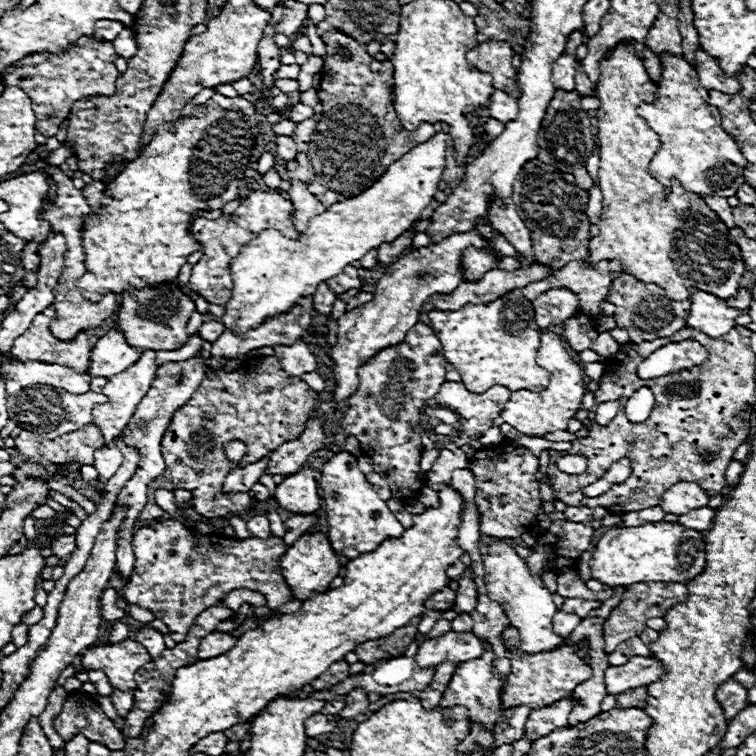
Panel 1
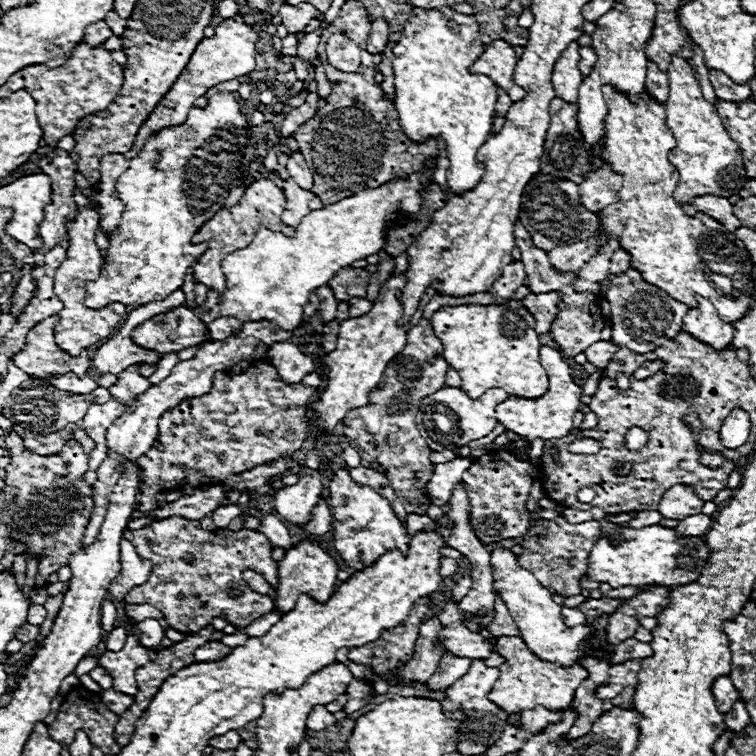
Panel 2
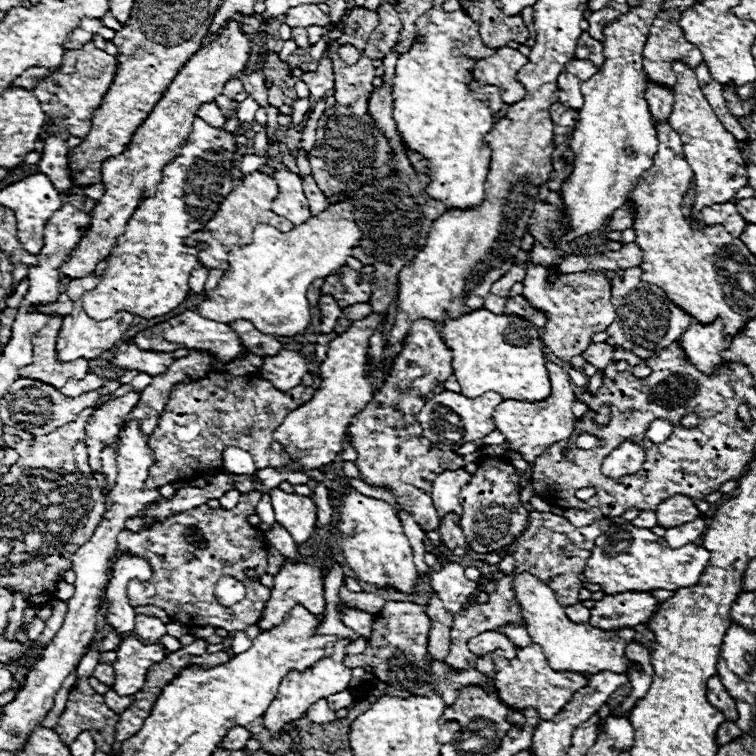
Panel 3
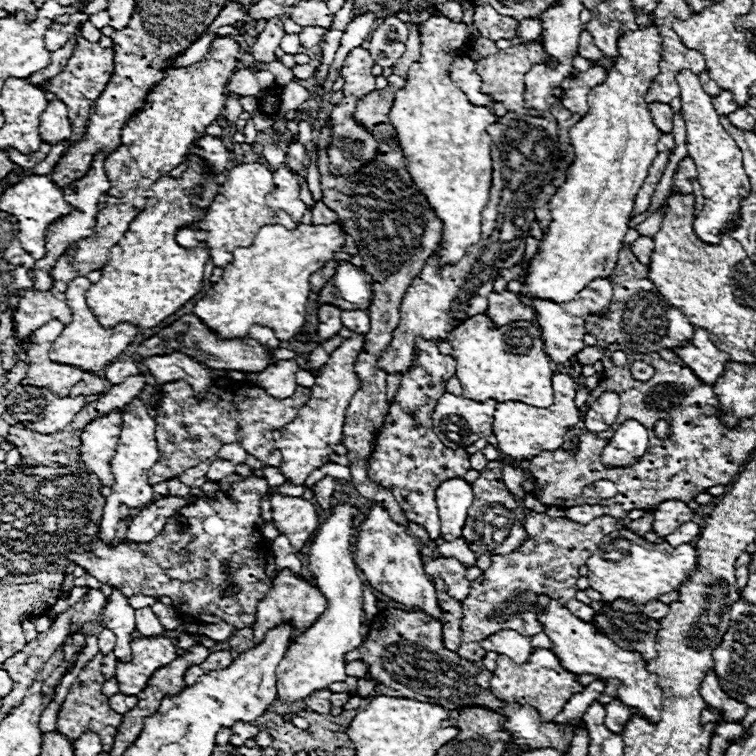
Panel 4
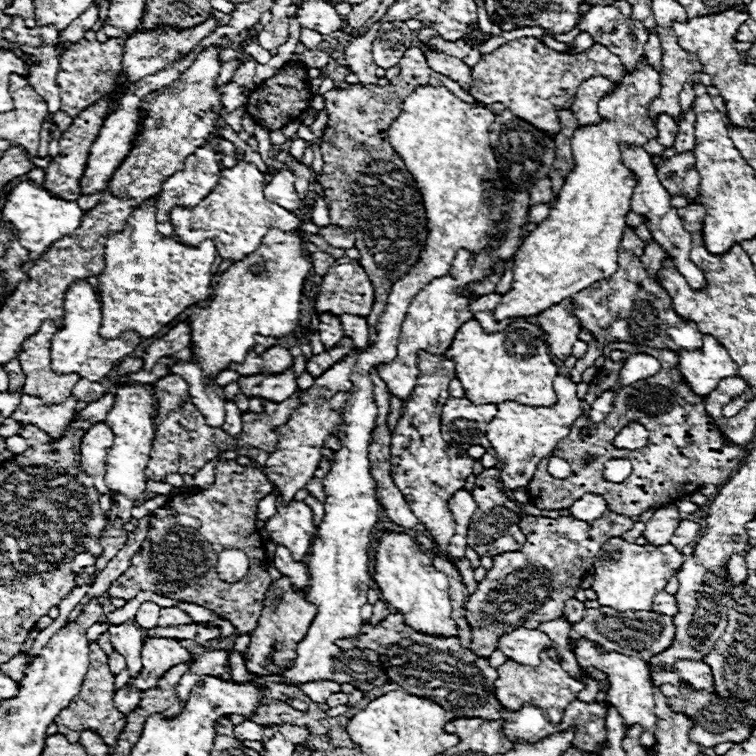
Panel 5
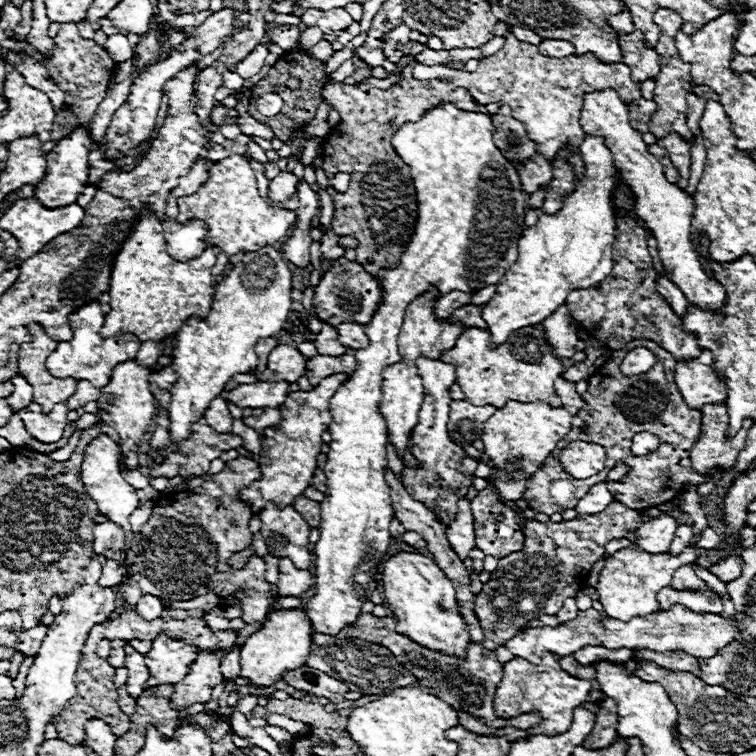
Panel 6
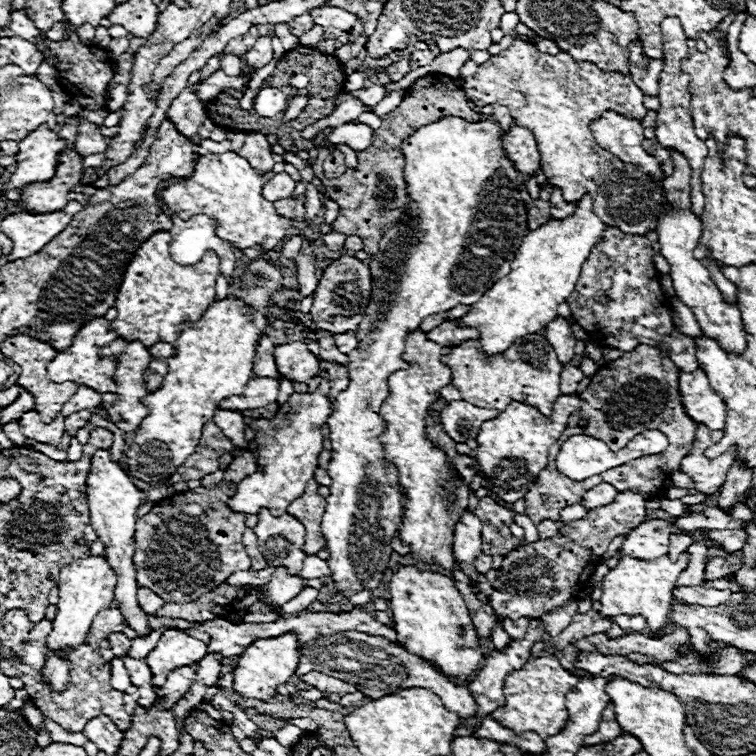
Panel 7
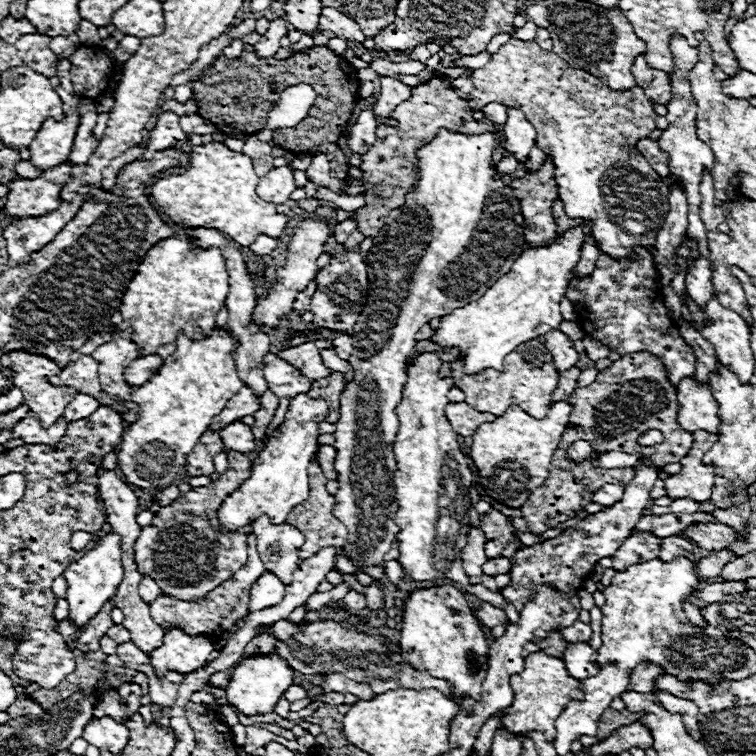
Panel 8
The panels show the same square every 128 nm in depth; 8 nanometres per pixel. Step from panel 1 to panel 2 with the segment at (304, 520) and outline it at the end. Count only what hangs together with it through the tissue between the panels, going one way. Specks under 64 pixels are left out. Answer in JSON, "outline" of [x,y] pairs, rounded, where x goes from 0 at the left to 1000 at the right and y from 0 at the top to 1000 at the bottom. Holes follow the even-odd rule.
{"outline":[[[423,659],[423,664],[418,667],[418,672],[413,675],[413,688],[410,688],[405,696],[399,696],[399,701],[410,704],[410,706],[426,709],[426,706],[431,706],[437,698],[439,698],[439,677],[437,677],[431,661]]]}

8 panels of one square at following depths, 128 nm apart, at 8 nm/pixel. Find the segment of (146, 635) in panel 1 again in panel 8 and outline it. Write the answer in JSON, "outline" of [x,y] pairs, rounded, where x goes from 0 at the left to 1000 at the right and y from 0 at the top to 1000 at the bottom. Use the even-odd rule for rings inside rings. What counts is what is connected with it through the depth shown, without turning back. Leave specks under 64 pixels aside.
{"outline":[[[190,759],[190,762],[188,762],[188,770],[185,770],[183,786],[185,786],[185,791],[190,791],[190,796],[201,799],[201,796],[209,791],[209,786],[212,786],[212,775],[209,775],[198,762]]]}

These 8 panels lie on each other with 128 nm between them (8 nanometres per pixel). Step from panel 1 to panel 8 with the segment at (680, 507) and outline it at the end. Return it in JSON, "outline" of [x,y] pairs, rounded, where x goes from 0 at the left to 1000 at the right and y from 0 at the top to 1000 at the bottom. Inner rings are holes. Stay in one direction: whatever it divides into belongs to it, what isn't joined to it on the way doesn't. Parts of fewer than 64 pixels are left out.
{"outline":[[[841,704],[836,709],[831,709],[825,714],[825,720],[820,722],[820,728],[812,733],[812,754],[828,754],[836,746],[844,743],[857,743],[870,738],[873,733],[873,712],[862,709],[862,706],[852,706],[852,704]]]}

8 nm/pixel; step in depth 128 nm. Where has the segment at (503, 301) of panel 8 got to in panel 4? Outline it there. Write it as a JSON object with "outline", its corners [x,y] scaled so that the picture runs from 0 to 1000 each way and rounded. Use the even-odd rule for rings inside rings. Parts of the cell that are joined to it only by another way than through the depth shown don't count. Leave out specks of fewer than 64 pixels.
{"outline":[[[847,37],[841,42],[828,42],[817,53],[820,77],[812,79],[812,93],[804,95],[799,111],[783,116],[778,122],[778,151],[754,169],[754,190],[759,196],[759,214],[749,228],[749,241],[738,249],[730,262],[730,294],[717,310],[712,333],[701,344],[701,354],[696,368],[690,370],[693,384],[688,386],[696,394],[714,394],[730,399],[751,399],[759,389],[765,389],[778,373],[788,368],[804,368],[812,360],[817,347],[817,331],[823,328],[825,310],[831,304],[833,283],[839,275],[839,262],[849,249],[857,222],[868,209],[868,188],[876,175],[865,167],[857,138],[852,127],[862,114],[862,103],[873,98],[873,45],[870,37]]]}

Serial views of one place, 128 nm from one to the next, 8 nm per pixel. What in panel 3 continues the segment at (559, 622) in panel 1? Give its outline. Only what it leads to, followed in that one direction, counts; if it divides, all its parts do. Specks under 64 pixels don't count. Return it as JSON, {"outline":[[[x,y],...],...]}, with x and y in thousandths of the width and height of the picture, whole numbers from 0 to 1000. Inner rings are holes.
{"outline":[[[767,796],[749,802],[749,812],[751,812],[751,817],[757,817],[757,823],[778,823],[780,820],[780,807],[775,802],[770,802]]]}

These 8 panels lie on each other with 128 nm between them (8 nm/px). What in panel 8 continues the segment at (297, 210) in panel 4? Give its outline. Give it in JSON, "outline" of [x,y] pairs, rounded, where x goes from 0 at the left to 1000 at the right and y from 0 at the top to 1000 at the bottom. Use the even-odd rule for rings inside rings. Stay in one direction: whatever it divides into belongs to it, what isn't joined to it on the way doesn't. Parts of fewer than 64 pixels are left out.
{"outline":[[[381,220],[360,222],[352,233],[344,235],[339,246],[339,257],[352,267],[362,267],[362,270],[376,270],[378,265],[384,265],[384,257],[389,251],[392,246],[386,235],[386,222]]]}

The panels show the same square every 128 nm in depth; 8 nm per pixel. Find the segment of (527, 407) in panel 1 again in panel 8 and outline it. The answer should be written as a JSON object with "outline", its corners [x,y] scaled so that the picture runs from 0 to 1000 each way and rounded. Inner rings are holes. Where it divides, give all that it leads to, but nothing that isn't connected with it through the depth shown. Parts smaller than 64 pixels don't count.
{"outline":[[[735,532],[725,542],[725,550],[712,556],[696,548],[688,537],[675,537],[653,558],[638,561],[624,577],[627,585],[622,590],[619,603],[627,608],[627,616],[632,619],[632,627],[638,632],[646,632],[653,643],[664,646],[664,648],[640,648],[643,656],[653,659],[659,667],[667,667],[672,672],[690,672],[690,667],[698,661],[706,646],[712,646],[725,632],[728,611],[749,569],[754,545],[757,545],[757,537],[751,532]],[[664,611],[672,614],[669,616],[672,627],[661,627],[667,624],[659,619]]]}

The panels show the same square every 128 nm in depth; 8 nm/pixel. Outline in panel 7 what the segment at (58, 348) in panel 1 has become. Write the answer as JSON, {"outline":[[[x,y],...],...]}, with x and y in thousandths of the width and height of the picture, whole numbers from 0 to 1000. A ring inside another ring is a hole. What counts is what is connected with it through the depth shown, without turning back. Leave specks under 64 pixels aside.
{"outline":[[[16,444],[16,447],[11,447],[11,450],[3,455],[3,468],[5,468],[8,474],[13,474],[16,479],[21,479],[21,481],[29,484],[29,495],[26,495],[26,500],[24,500],[24,508],[45,524],[45,534],[48,534],[45,542],[53,548],[53,553],[56,553],[61,561],[69,558],[69,556],[77,550],[77,545],[82,542],[82,537],[90,532],[90,526],[93,526],[95,521],[101,521],[101,516],[103,516],[103,511],[101,511],[98,505],[71,508],[71,505],[63,503],[63,497],[61,497],[61,484],[63,484],[63,479],[74,471],[74,463],[71,463],[69,458],[48,450],[48,447],[40,447],[40,444]]]}

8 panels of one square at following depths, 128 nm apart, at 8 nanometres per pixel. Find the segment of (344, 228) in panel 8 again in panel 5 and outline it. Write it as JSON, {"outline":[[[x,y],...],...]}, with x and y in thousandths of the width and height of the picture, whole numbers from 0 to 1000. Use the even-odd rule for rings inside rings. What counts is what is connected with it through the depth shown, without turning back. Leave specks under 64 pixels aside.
{"outline":[[[415,262],[413,265],[413,270],[418,270],[415,275],[413,275],[413,280],[410,280],[410,291],[421,299],[421,302],[426,302],[426,299],[434,299],[437,296],[437,288],[434,288],[434,275],[431,275],[431,267],[426,265],[426,262]],[[426,331],[415,333],[410,341],[413,341],[413,352],[415,352],[418,362],[423,362],[423,365],[429,365],[429,362],[434,360],[434,354],[444,347],[444,344],[439,341],[439,336],[431,336],[431,333],[426,333]]]}

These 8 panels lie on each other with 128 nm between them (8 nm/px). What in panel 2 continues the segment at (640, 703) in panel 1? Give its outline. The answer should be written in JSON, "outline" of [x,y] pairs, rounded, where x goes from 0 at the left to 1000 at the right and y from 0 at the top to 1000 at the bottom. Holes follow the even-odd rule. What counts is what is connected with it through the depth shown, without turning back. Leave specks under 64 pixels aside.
{"outline":[[[831,910],[831,913],[825,913],[825,918],[817,918],[817,921],[810,923],[807,929],[810,929],[812,934],[820,934],[820,937],[833,939],[833,937],[836,937],[836,921],[839,921],[839,910]]]}

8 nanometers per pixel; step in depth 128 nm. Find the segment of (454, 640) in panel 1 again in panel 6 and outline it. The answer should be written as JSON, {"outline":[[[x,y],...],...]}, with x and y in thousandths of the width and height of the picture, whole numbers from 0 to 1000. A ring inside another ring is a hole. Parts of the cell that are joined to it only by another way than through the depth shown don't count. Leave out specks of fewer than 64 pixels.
{"outline":[[[889,802],[889,807],[873,807],[857,815],[839,815],[831,823],[823,823],[823,820],[807,817],[799,810],[780,804],[772,810],[765,810],[765,815],[757,823],[749,823],[743,828],[735,828],[735,831],[720,828],[720,831],[704,831],[696,836],[685,836],[669,852],[680,868],[688,868],[704,878],[712,878],[720,862],[730,862],[738,868],[754,868],[770,854],[799,854],[807,860],[854,854],[865,862],[905,860],[921,870],[937,870],[937,868],[944,868],[958,854],[963,854],[971,847],[971,841],[974,841],[971,812],[963,817],[955,817],[952,812],[915,810],[915,807],[905,807],[902,802]]]}

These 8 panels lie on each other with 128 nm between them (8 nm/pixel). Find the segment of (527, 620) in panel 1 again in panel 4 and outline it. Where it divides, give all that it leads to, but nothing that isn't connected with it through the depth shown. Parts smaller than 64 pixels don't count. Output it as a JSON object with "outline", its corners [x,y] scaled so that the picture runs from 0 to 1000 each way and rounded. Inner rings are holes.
{"outline":[[[712,788],[712,802],[722,804],[714,810],[714,823],[720,825],[720,836],[725,839],[730,849],[730,862],[738,868],[741,878],[759,892],[786,892],[796,899],[815,897],[820,899],[817,907],[817,926],[839,939],[839,944],[857,950],[857,955],[868,958],[873,952],[876,939],[876,913],[868,905],[868,892],[860,892],[854,886],[854,876],[831,860],[817,857],[807,844],[799,839],[791,839],[780,823],[772,823],[762,815],[757,815],[754,807],[741,802],[735,794],[728,794],[725,788]]]}

